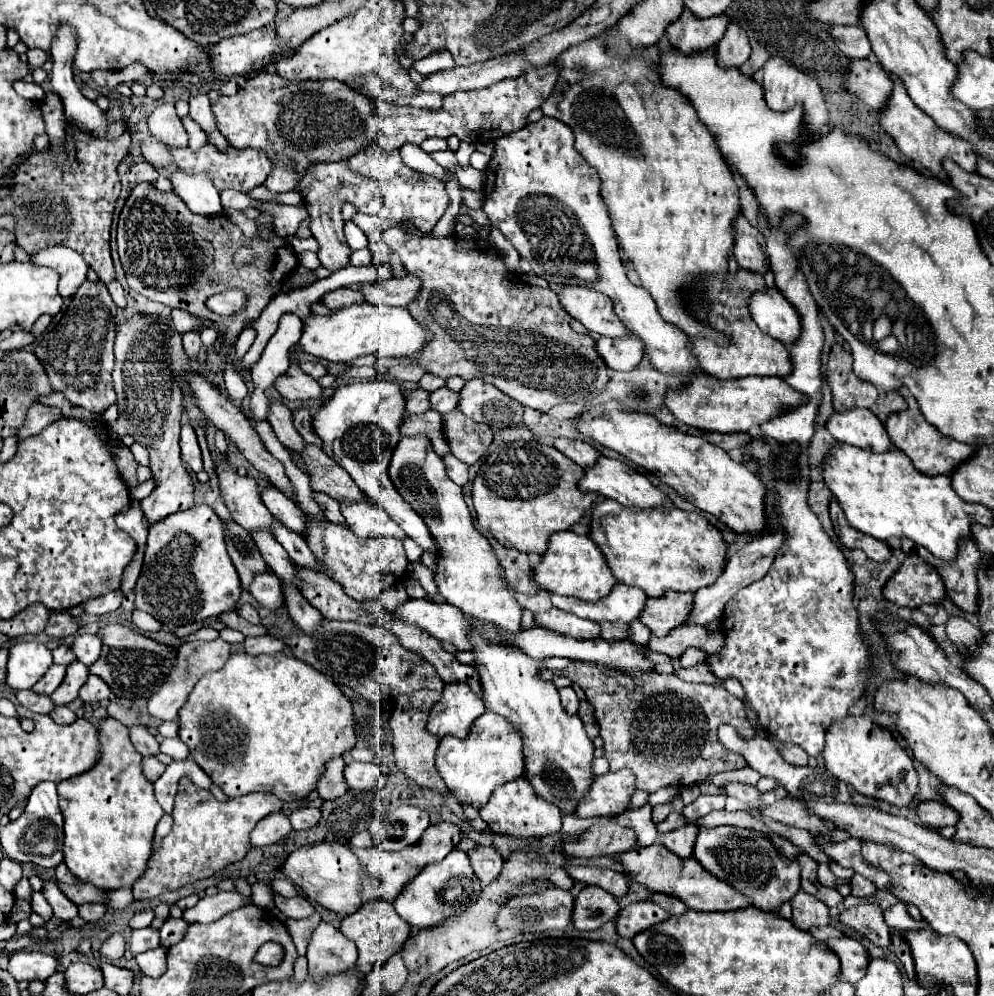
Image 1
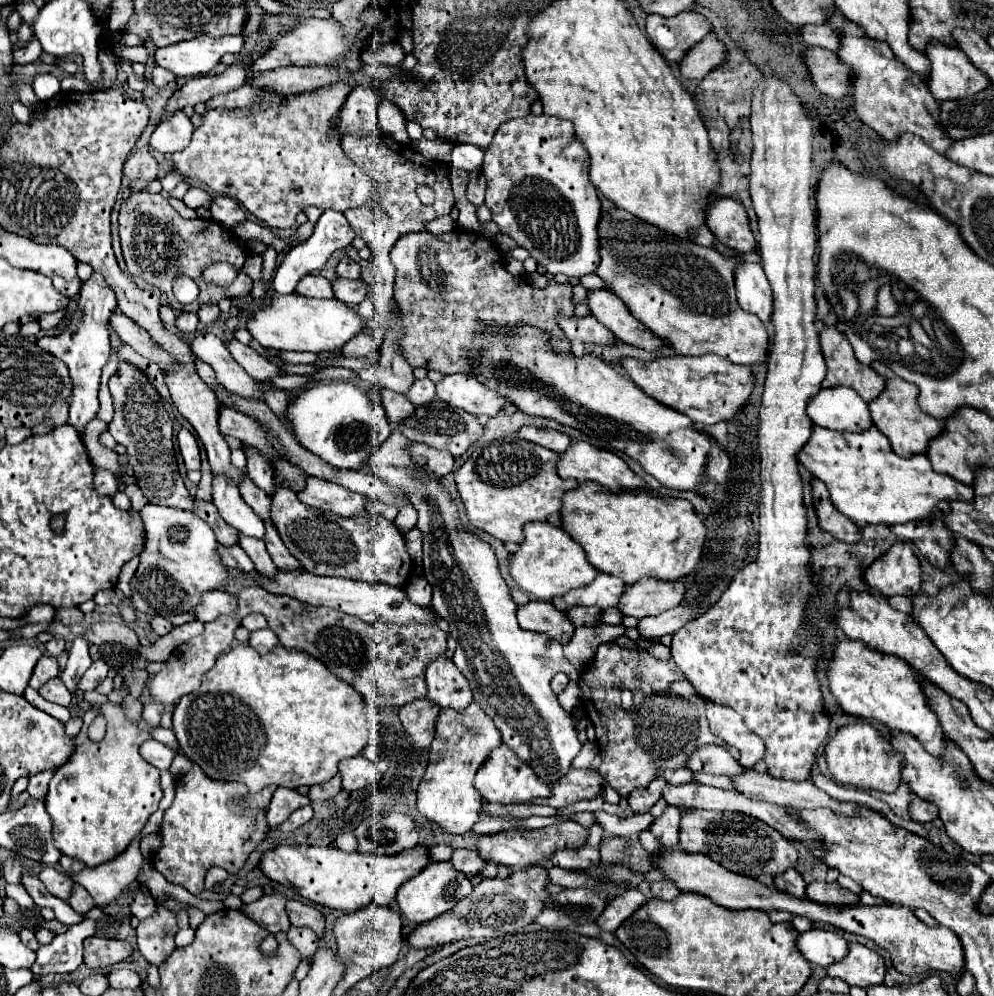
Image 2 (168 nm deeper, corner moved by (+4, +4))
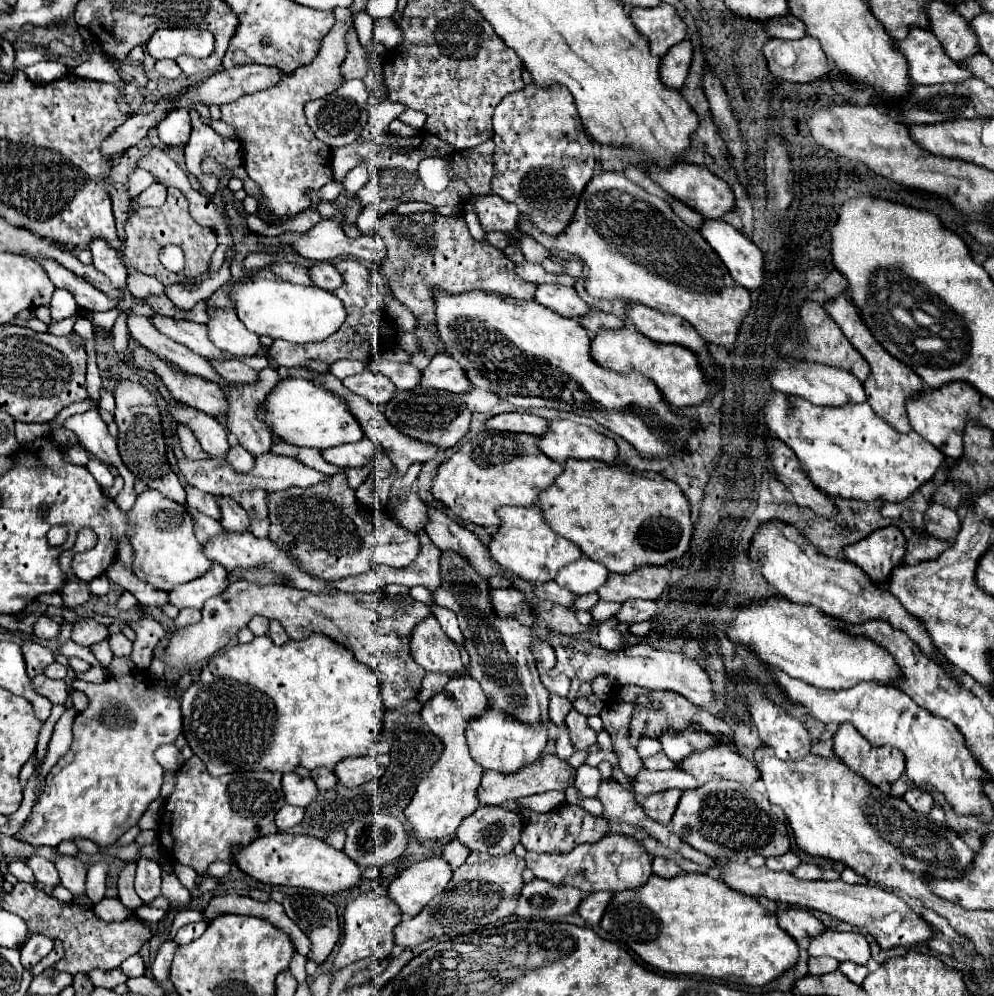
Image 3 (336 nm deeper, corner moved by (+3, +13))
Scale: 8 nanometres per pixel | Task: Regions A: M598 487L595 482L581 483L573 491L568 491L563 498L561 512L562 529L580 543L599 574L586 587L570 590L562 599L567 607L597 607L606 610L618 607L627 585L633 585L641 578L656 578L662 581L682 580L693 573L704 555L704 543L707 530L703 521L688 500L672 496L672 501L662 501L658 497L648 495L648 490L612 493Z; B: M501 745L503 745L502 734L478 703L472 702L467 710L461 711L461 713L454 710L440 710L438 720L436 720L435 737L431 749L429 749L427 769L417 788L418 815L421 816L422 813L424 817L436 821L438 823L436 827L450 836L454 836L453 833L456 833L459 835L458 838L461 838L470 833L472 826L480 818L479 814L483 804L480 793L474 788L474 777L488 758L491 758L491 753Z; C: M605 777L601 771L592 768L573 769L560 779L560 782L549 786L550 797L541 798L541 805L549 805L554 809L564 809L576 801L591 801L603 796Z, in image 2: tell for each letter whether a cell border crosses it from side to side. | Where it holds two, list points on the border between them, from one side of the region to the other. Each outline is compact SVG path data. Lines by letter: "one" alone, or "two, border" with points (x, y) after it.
A: two, border (599, 572), (618, 576), (626, 585)
B: one
C: one

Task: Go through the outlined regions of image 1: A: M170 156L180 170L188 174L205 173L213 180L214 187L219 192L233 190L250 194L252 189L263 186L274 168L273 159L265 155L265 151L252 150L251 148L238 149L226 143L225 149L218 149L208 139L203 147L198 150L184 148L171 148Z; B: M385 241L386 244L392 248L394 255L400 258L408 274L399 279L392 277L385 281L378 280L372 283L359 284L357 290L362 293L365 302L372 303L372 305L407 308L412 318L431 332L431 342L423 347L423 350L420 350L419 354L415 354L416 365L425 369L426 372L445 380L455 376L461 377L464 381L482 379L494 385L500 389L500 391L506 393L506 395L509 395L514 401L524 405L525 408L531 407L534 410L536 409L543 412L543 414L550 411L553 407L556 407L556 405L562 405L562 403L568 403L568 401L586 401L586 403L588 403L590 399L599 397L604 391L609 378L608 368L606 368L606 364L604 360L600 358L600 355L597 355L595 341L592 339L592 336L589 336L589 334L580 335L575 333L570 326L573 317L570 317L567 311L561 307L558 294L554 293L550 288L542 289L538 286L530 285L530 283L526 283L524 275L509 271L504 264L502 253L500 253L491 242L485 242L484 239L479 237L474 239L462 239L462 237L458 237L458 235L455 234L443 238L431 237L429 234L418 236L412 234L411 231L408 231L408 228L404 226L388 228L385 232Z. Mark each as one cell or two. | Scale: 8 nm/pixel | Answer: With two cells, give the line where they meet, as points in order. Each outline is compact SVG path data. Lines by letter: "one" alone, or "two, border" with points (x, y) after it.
A: one
B: two, border (408, 274), (414, 275), (422, 284), (418, 294), (407, 307)

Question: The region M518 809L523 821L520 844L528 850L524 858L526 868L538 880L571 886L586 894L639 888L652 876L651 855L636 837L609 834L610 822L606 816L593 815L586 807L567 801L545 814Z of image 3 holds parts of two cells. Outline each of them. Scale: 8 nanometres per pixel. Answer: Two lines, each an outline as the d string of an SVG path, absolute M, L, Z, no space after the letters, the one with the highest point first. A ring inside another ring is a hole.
M567 801L545 814L532 812L532 810L523 807L518 807L518 809L523 821L520 844L529 852L570 852L575 846L587 842L597 842L608 834L610 822L606 816L593 815L587 811L586 807L568 804Z
M608 833L597 842L587 842L575 846L570 852L525 854L526 868L529 868L538 880L546 880L553 885L567 885L582 893L599 891L618 892L639 888L652 876L652 857L636 837Z

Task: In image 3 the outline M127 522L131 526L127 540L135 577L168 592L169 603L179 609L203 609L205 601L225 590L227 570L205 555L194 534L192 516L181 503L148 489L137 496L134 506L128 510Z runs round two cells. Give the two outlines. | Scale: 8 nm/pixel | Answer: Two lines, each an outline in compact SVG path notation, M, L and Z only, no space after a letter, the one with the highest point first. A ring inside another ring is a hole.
M148 489L140 493L127 512L130 530L127 540L131 547L131 568L138 580L149 582L165 592L205 574L212 560L205 555L203 546L194 534L192 516L181 503Z
M212 562L205 574L192 581L175 586L168 592L169 603L179 609L203 609L205 601L221 594L227 583L227 570L217 562Z

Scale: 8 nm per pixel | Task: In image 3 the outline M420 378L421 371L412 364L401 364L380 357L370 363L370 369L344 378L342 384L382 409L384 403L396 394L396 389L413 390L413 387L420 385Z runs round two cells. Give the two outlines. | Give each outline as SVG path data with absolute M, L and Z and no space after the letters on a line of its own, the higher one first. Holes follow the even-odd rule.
M380 357L370 363L370 370L389 378L399 390L413 390L413 387L420 385L421 371L410 363L401 364Z
M370 369L358 372L342 380L342 384L354 394L358 394L374 404L383 408L384 403L389 402L396 394L396 386L381 374L376 374Z

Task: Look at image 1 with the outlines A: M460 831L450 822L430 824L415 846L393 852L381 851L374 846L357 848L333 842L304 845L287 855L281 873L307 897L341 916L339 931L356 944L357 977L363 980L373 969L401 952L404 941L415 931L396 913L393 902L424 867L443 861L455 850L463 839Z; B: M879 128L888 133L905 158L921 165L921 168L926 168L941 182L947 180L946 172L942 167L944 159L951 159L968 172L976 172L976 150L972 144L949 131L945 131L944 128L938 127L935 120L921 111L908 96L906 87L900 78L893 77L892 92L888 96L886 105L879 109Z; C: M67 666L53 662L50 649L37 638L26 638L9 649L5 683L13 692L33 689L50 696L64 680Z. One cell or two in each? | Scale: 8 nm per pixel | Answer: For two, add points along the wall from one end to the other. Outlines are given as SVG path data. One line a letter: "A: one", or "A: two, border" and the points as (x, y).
A: two, border (392, 903), (382, 899), (370, 900), (341, 918)
B: one
C: two, border (52, 661), (45, 673), (32, 688)

